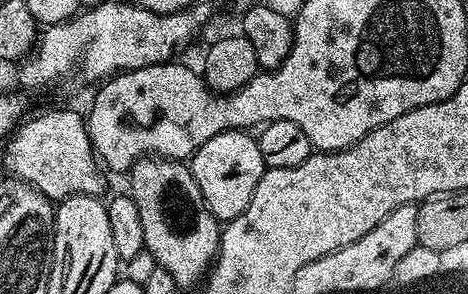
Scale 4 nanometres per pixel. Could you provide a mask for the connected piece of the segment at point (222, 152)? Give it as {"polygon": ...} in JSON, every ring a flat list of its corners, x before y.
{"polygon":[[245,129,224,131,211,137,193,152,187,166,195,177,195,185,199,187,207,209,218,221,239,217,239,213,247,209,255,193,255,185,259,185,263,173,267,170,256,138]]}

